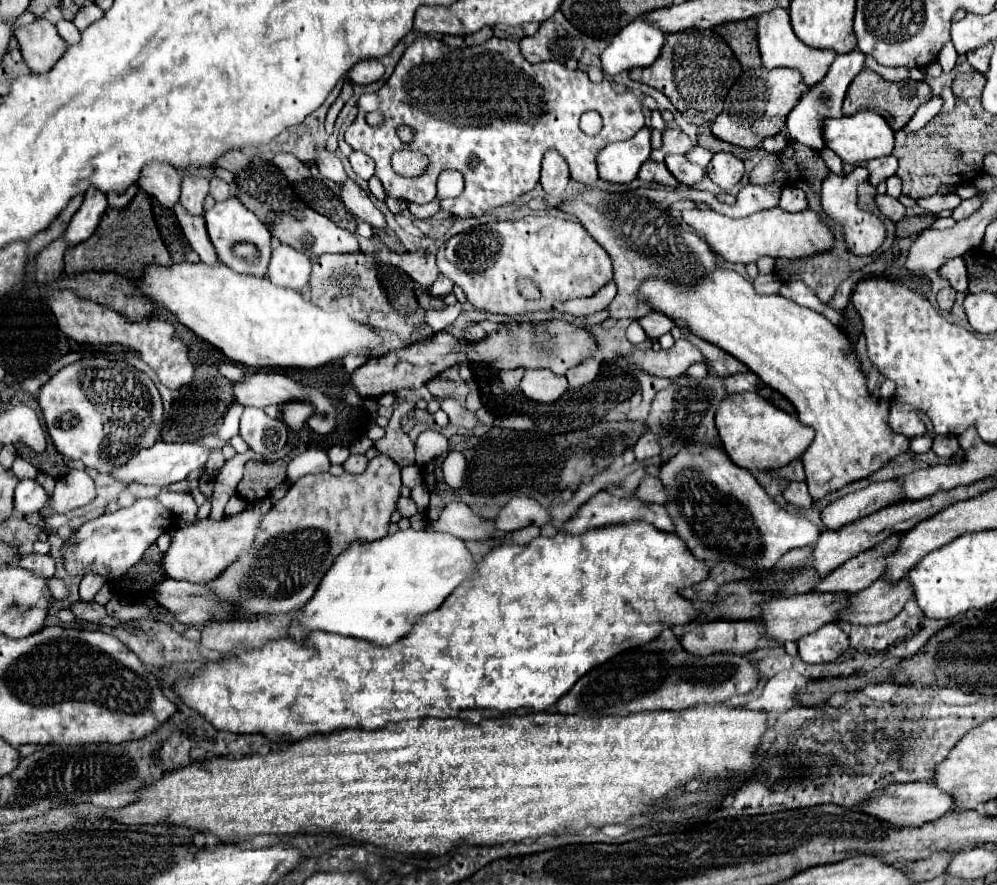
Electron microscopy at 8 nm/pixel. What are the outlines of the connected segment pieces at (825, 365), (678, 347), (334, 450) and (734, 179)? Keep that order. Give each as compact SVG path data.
M716 267L694 285L680 285L658 277L648 277L638 289L638 299L646 301L654 311L670 317L674 323L682 323L692 335L724 349L754 371L766 385L790 399L798 411L798 419L804 425L810 425L816 433L814 441L802 455L808 491L814 501L846 483L872 475L892 457L908 451L910 439L890 431L888 427L886 419L890 403L874 401L870 397L866 377L860 371L860 363L854 357L848 339L824 315L810 311L808 307L800 307L782 295L760 295L740 273L724 267Z
M682 337L668 351L664 351L664 349L660 349L658 353L652 349L644 351L644 353L634 351L632 355L626 355L624 359L634 367L642 367L650 375L656 375L656 377L660 375L666 379L680 377L686 373L686 369L690 365L694 365L698 361L706 361L706 357L702 357L700 349Z
M333 446L327 451L330 463L336 465L342 465L344 461L350 456L350 451L346 447Z
M716 153L708 163L706 171L708 171L708 177L718 187L722 187L724 191L730 191L742 179L744 163L730 153Z

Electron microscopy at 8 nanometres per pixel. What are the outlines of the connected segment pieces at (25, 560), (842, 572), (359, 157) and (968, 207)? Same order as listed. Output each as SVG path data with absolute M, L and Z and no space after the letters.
M38 553L24 555L24 557L20 557L18 565L24 567L24 569L30 569L36 575L42 575L42 577L52 577L54 571L56 571L56 561L50 553L48 555L38 555Z
M888 537L884 543L860 553L858 557L846 561L842 567L834 569L830 575L820 579L814 587L818 593L858 593L870 583L880 579L886 557L898 547L898 537Z
M352 151L352 155L348 159L350 159L350 165L352 165L352 169L354 169L354 173L358 177L362 177L362 179L368 181L374 175L374 161L368 155Z
M978 195L972 197L972 199L966 199L966 201L962 201L962 203L952 211L952 219L956 219L956 221L966 219L966 217L970 217L978 207L980 207L980 197L978 197Z

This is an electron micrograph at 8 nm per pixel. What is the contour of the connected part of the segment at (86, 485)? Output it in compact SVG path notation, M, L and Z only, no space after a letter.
M72 469L66 477L56 483L52 495L52 509L54 513L68 513L76 507L88 505L96 497L92 477L82 469Z

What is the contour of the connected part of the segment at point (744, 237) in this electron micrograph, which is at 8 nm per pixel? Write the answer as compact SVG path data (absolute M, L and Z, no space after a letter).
M778 207L766 209L752 213L750 217L744 219L732 219L726 215L720 215L712 209L686 209L682 211L682 219L698 233L704 237L704 241L710 245L710 249L724 257L730 263L752 263L764 255L768 257L808 257L812 253L820 253L830 249L834 243L832 233L828 227L818 219L818 215L810 209L800 211L800 213L788 213Z

